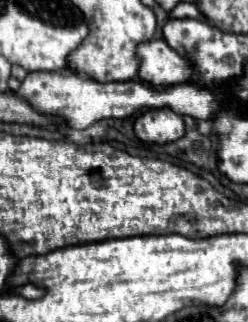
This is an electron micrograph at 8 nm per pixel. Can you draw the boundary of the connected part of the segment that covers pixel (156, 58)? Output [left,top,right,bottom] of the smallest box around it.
[136,39,192,87]

